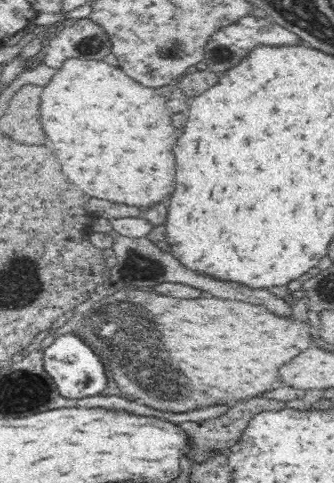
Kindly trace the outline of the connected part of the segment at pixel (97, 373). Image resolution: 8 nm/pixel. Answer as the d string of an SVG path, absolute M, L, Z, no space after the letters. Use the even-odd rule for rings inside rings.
M72 332L56 337L53 342L50 347L43 350L44 370L52 376L60 393L68 399L100 395L100 391L106 389L108 381L106 381L102 360L94 354L94 349L90 349L90 346L84 343L82 338L78 338L78 335L74 335Z

